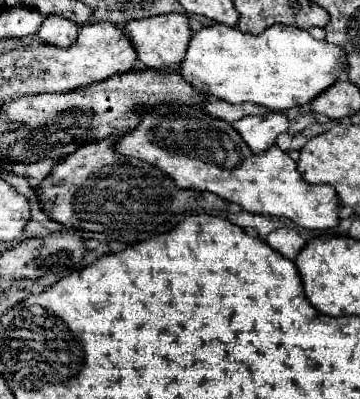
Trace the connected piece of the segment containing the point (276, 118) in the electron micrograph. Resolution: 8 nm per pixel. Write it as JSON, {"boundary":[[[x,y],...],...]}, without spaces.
{"boundary":[[[267,113],[267,115],[249,115],[233,123],[235,131],[251,147],[253,153],[269,149],[279,133],[289,129],[289,119],[285,113]]]}

